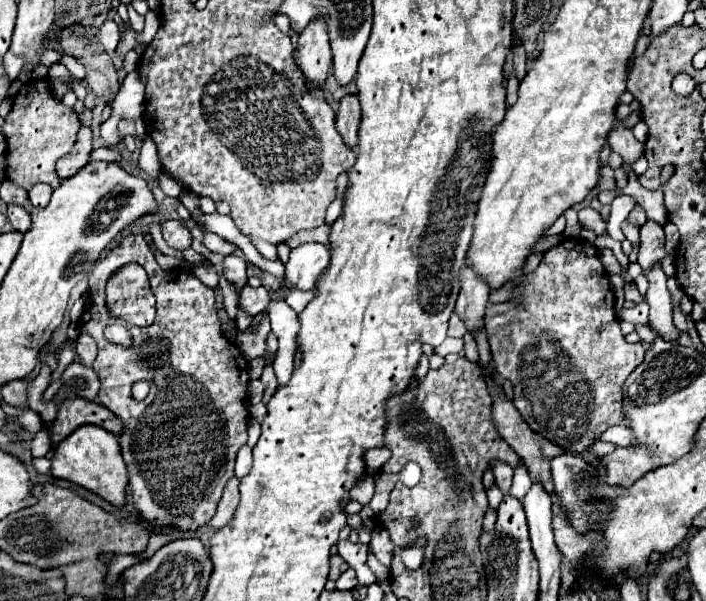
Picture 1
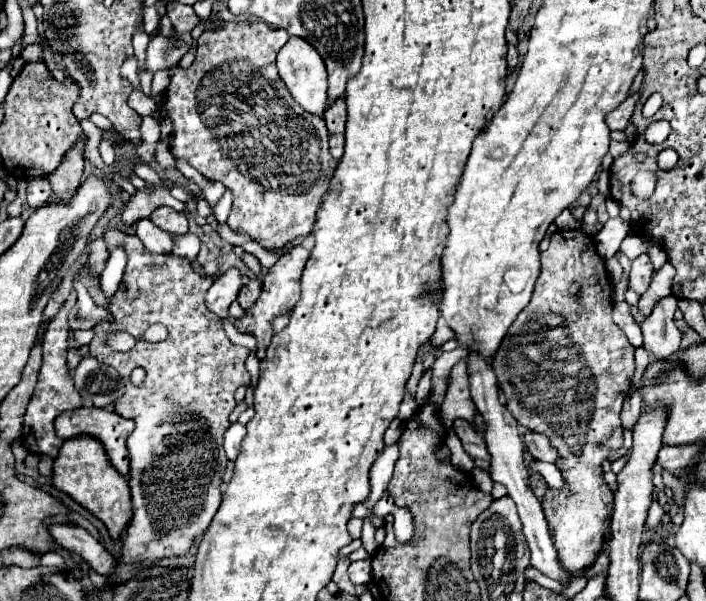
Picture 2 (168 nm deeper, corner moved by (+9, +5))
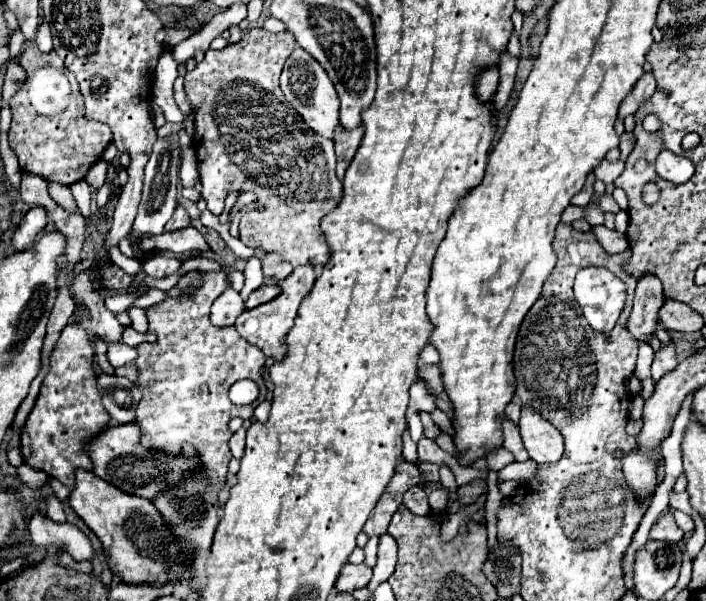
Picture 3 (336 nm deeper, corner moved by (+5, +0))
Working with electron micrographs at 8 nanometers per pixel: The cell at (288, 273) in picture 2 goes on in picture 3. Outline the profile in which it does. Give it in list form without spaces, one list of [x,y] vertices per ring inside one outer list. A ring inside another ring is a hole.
[[[310,265],[296,267],[294,273],[292,273],[288,279],[280,281],[282,293],[280,293],[276,299],[272,299],[272,301],[268,301],[268,303],[264,303],[264,305],[258,305],[258,307],[254,307],[254,309],[250,309],[250,311],[244,311],[244,313],[236,319],[236,329],[238,329],[238,333],[240,333],[244,339],[248,339],[252,345],[256,345],[258,349],[262,349],[262,353],[264,353],[266,357],[272,357],[274,361],[284,359],[284,351],[286,351],[284,339],[286,339],[288,331],[292,329],[292,323],[294,323],[294,319],[296,319],[296,315],[298,315],[298,307],[300,307],[304,295],[308,295],[308,291],[312,289],[312,283],[314,283],[314,281],[316,281],[316,273],[314,273],[314,269],[312,269]]]

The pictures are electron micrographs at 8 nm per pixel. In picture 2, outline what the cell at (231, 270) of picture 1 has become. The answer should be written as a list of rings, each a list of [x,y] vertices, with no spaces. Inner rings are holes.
[[[230,268],[222,276],[214,280],[206,294],[206,306],[210,312],[214,312],[220,318],[228,318],[228,306],[236,300],[240,292],[242,280],[240,280],[240,270]]]

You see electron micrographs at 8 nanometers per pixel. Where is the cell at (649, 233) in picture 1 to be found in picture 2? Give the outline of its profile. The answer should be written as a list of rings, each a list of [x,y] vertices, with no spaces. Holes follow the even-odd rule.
[[[644,252],[636,260],[632,260],[630,288],[638,294],[644,294],[650,286],[650,278],[652,278],[652,262],[650,262],[650,256]]]

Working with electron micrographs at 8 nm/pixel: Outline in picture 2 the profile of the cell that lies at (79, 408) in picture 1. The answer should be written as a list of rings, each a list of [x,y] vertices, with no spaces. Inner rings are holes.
[[[80,406],[80,410],[66,410],[64,414],[60,414],[58,418],[56,418],[56,422],[54,422],[54,428],[56,428],[56,436],[58,438],[62,438],[62,440],[66,440],[66,438],[74,438],[74,436],[78,436],[78,434],[88,434],[88,436],[94,436],[94,438],[98,438],[102,444],[104,444],[104,448],[106,448],[106,454],[108,454],[108,458],[110,458],[110,462],[112,462],[112,466],[120,472],[120,474],[124,474],[124,476],[128,476],[128,452],[126,452],[126,438],[128,438],[128,434],[134,430],[134,422],[132,420],[126,420],[126,418],[122,418],[120,414],[116,414],[116,412],[112,412],[112,410],[100,410],[100,408],[88,408],[88,406]]]

